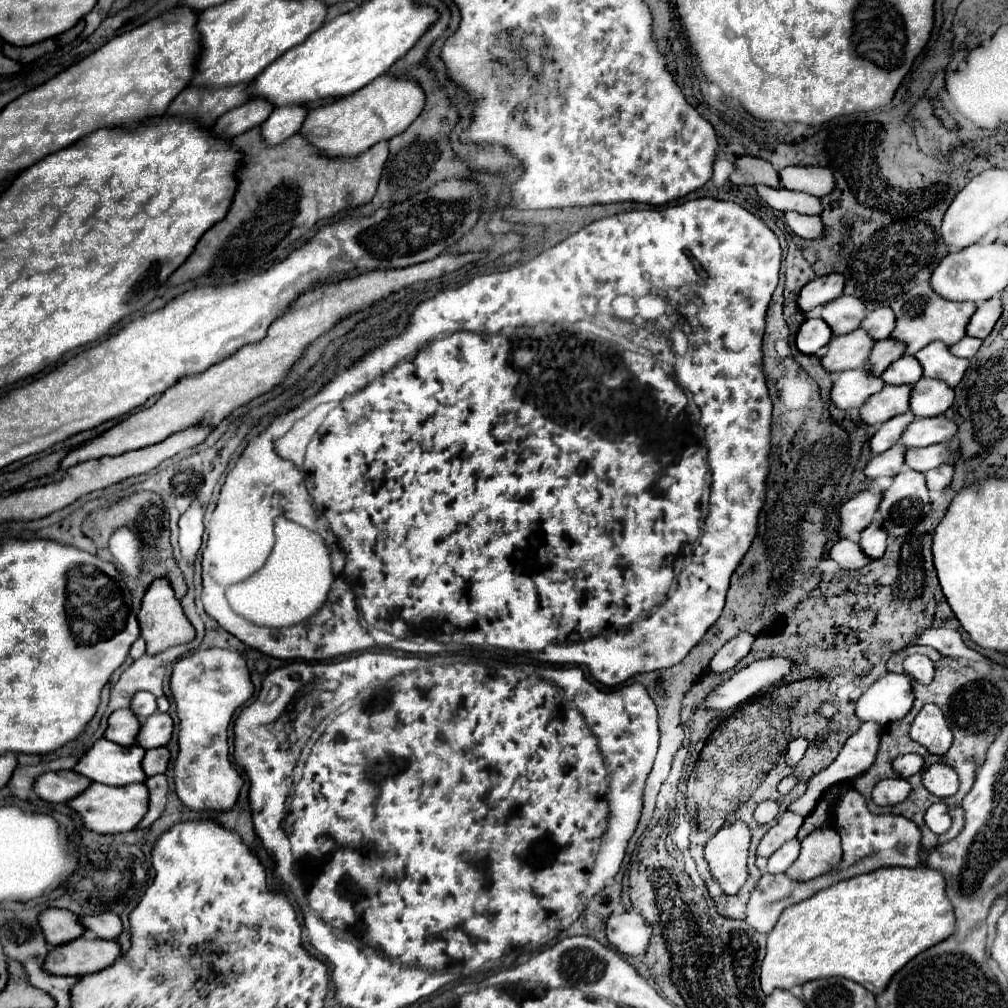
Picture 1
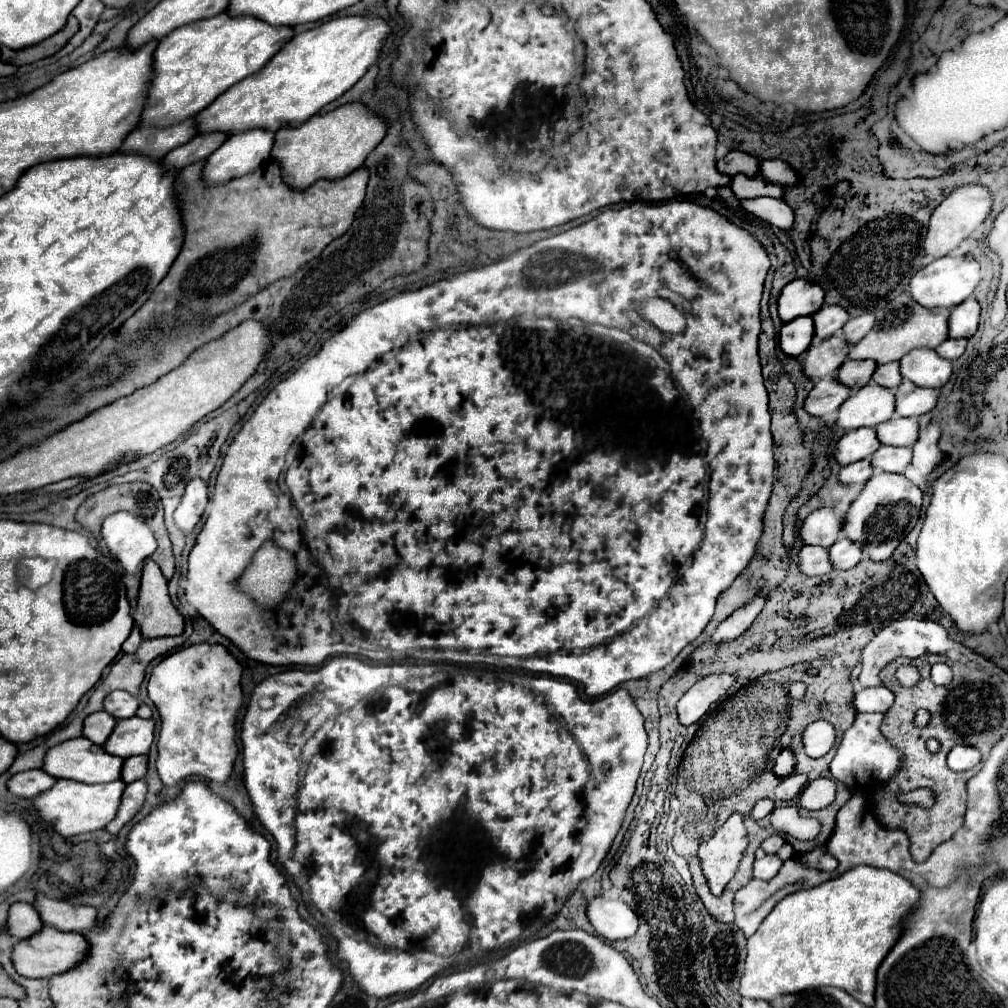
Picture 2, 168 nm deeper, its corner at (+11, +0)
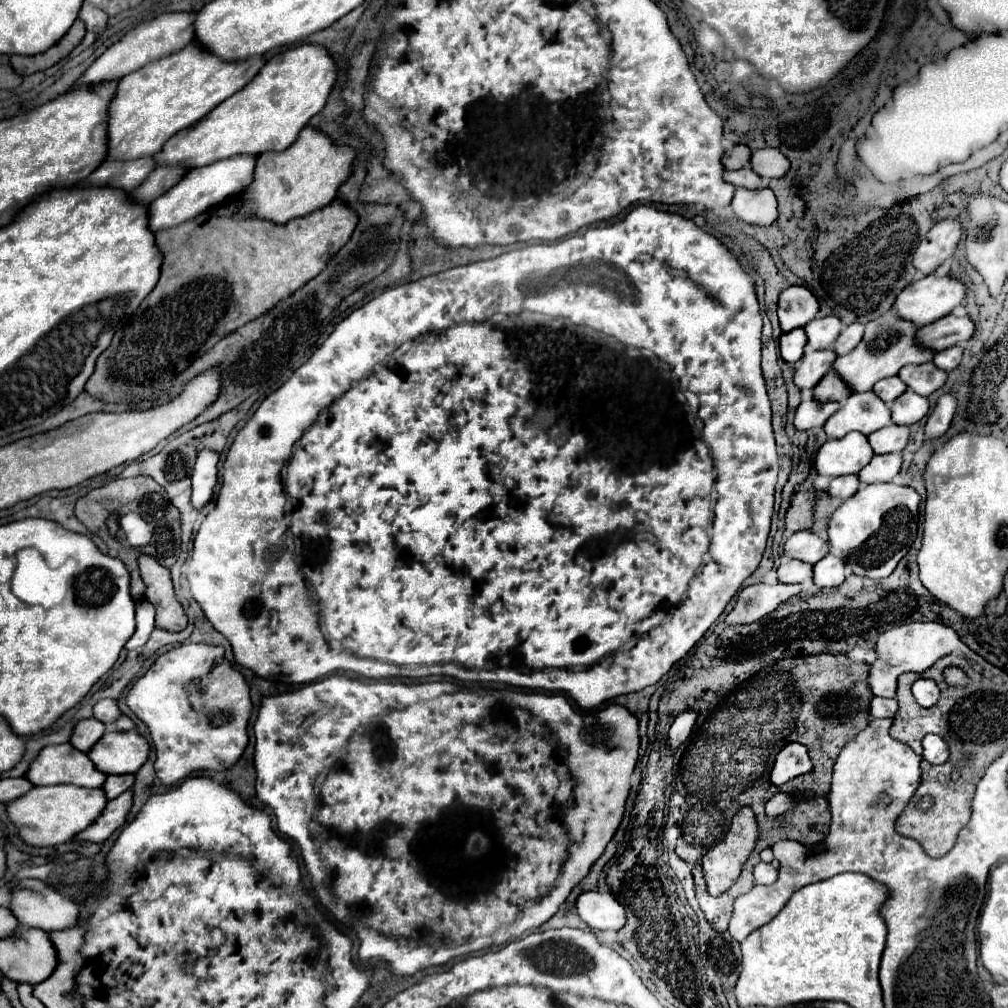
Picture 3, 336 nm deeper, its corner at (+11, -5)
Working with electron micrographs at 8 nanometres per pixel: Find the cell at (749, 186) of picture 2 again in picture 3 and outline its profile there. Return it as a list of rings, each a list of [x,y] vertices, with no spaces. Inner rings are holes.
[[[747,165],[747,167],[741,167],[741,171],[739,169],[735,169],[735,171],[723,171],[723,179],[727,181],[727,183],[733,183],[735,187],[747,187],[747,189],[759,189],[759,187],[763,187],[763,183],[761,183],[761,179],[759,179],[759,175]]]

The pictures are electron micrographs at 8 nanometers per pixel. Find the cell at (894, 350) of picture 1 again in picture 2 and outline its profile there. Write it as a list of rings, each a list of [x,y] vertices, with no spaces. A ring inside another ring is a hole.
[[[845,360],[839,368],[839,382],[845,382],[845,386],[859,390],[869,384],[873,372],[877,368],[875,360]]]

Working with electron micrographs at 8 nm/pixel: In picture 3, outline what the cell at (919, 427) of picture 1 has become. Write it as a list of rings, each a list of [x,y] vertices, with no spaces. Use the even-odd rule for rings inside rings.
[[[889,425],[883,427],[869,437],[869,445],[873,447],[875,455],[885,455],[885,453],[899,453],[905,449],[909,441],[909,429],[901,425]]]

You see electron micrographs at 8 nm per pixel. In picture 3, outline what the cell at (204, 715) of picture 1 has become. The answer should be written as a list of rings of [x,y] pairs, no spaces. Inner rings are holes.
[[[183,643],[175,649],[165,651],[157,657],[157,661],[151,665],[151,669],[139,677],[133,687],[127,693],[127,705],[129,709],[141,717],[141,721],[147,725],[153,747],[155,747],[155,773],[161,779],[163,785],[175,785],[193,771],[203,769],[227,769],[237,763],[237,759],[243,755],[249,737],[247,737],[247,723],[253,711],[251,697],[249,697],[249,685],[245,683],[243,675],[229,665],[229,661],[223,657],[223,647],[217,645],[205,645],[205,643]],[[195,683],[199,691],[205,695],[205,709],[195,711],[187,699],[187,693],[183,685]]]

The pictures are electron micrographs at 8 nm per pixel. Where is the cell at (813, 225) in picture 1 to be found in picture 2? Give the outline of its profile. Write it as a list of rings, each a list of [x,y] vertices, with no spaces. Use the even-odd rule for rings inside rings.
[[[763,196],[763,198],[753,198],[753,200],[741,200],[741,206],[747,212],[755,214],[757,218],[761,218],[781,230],[791,230],[795,226],[795,212],[783,200]]]

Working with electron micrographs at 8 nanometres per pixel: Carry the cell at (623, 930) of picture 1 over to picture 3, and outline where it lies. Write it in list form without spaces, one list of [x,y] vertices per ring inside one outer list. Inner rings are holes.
[[[587,891],[577,899],[579,917],[593,929],[619,931],[625,925],[625,909],[609,891]]]

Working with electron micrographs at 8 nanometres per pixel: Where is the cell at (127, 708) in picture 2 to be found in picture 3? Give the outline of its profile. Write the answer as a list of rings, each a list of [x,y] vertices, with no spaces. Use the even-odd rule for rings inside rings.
[[[101,699],[95,707],[93,707],[93,717],[105,725],[111,725],[113,721],[117,721],[119,717],[119,709],[117,709],[117,701],[115,699]]]

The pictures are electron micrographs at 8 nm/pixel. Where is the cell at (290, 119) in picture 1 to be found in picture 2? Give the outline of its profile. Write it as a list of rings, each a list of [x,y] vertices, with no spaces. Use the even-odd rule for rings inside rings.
[[[265,128],[245,130],[241,134],[233,134],[221,150],[215,150],[205,164],[203,178],[207,182],[229,182],[237,176],[245,176],[253,172],[261,162],[271,158],[271,148],[275,142],[275,132]]]

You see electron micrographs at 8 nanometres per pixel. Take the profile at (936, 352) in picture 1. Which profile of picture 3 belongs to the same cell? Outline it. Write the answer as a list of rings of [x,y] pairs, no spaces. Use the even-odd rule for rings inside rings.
[[[923,363],[923,365],[905,365],[899,371],[899,377],[915,393],[929,397],[933,391],[937,391],[945,383],[947,373],[941,373],[933,363]]]

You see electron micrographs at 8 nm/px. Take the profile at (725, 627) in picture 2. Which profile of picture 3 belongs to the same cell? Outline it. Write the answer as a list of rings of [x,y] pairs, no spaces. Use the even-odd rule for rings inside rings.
[[[759,583],[759,585],[745,587],[739,593],[737,603],[725,621],[727,623],[753,623],[753,621],[765,617],[767,613],[771,613],[779,603],[791,599],[793,595],[799,595],[801,591],[807,591],[807,585]]]

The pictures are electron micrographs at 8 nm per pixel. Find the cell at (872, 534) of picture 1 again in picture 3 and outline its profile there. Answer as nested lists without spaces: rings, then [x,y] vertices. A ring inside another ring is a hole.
[[[827,553],[817,565],[813,565],[813,581],[817,587],[837,587],[845,581],[845,561]]]

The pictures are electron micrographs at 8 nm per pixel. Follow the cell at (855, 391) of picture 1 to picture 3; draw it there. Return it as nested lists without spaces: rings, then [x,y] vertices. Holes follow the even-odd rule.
[[[805,399],[801,401],[801,405],[797,407],[797,413],[795,413],[795,429],[799,431],[809,431],[809,429],[817,429],[817,427],[823,427],[825,421],[835,413],[839,411],[841,403],[817,403],[815,399]]]

